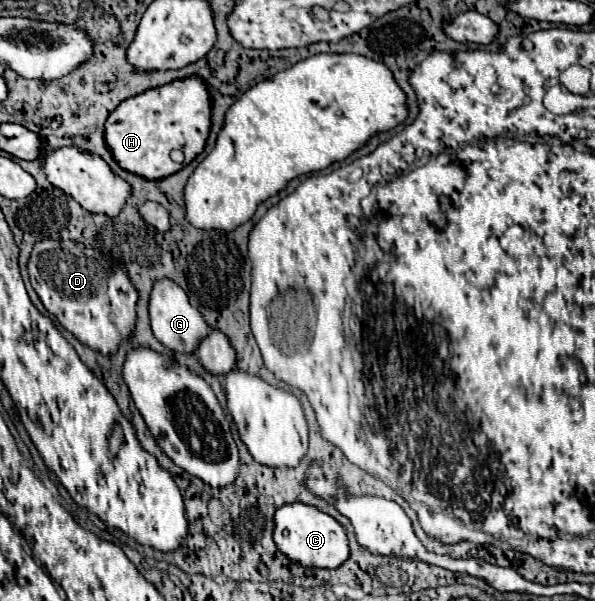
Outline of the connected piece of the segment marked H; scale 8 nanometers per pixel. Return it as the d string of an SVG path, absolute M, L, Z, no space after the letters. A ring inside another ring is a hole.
M191 76L123 100L123 104L119 104L119 108L115 108L107 118L103 140L119 168L147 180L161 180L179 172L203 152L211 128L209 114L211 104L207 86L201 78ZM171 150L181 150L185 154L185 162L175 164L169 158Z

